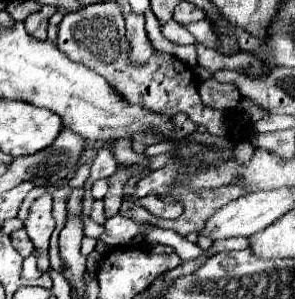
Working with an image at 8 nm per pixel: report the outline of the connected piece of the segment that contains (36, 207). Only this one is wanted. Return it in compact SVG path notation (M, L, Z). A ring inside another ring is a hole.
M50 194L40 196L32 204L30 216L24 222L23 227L26 228L34 246L40 250L38 266L40 266L42 272L46 272L50 268L50 264L48 264L48 240L50 240L54 228L56 228L56 220L52 216L52 196Z

